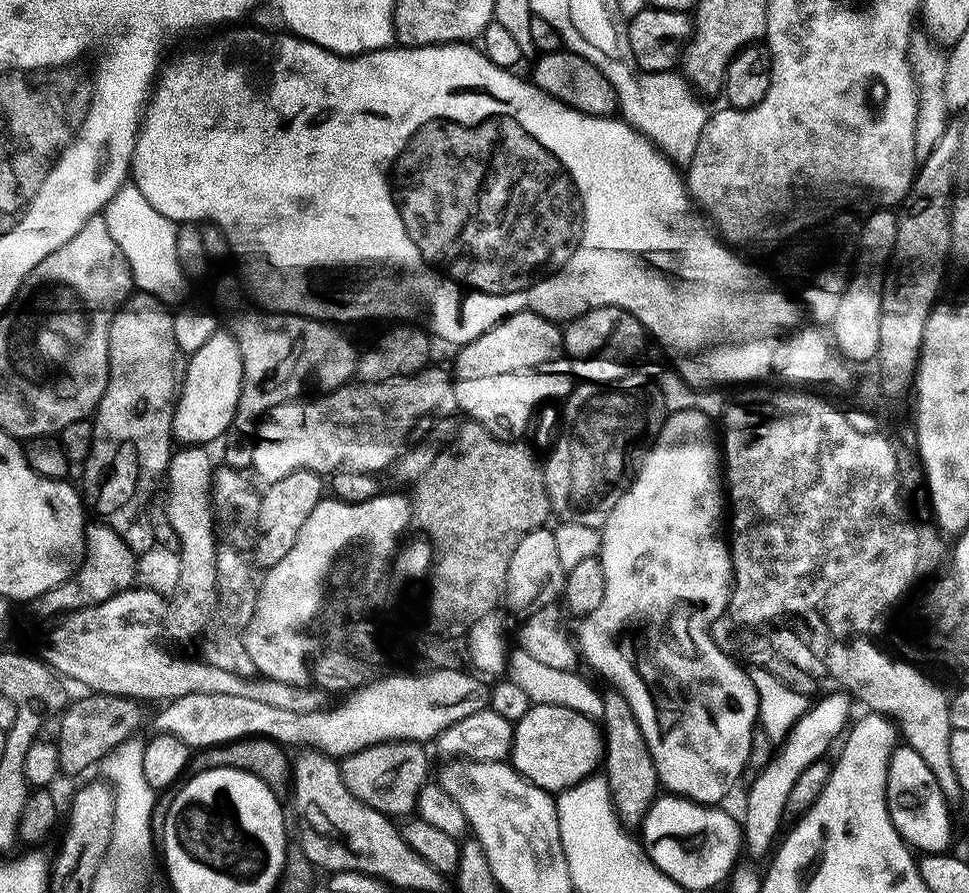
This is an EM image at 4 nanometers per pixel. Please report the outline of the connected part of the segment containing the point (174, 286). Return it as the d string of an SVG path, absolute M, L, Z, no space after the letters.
M132 182L120 189L120 193L108 203L102 215L106 226L110 226L114 242L122 246L122 254L126 254L130 262L136 288L143 295L156 296L165 302L178 299L184 292L186 277L178 262L177 225L158 214L158 210L154 210L154 206L142 198L142 190L138 190Z

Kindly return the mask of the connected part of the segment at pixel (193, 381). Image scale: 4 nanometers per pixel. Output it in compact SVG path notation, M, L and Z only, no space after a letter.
M217 330L213 338L192 356L184 370L181 391L173 409L172 434L173 439L183 447L207 447L233 429L241 400L241 390L244 388L244 371L242 370L242 354L237 340L231 331Z

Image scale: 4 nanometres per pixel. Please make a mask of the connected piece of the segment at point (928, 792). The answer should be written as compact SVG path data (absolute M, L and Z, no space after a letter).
M897 747L888 767L888 813L904 843L920 854L947 853L952 844L952 812L948 808L950 802L942 794L938 778L930 774L930 766L912 748Z

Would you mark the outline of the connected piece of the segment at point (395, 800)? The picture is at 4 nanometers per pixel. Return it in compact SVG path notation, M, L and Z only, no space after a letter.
M395 740L389 744L370 746L353 756L343 757L340 764L342 782L346 782L346 790L350 790L350 794L354 794L354 798L358 798L358 802L378 810L383 816L389 818L397 818L396 816L411 817L417 811L420 792L423 791L430 780L428 778L427 751L429 752L429 749L425 745L411 744L409 740Z

